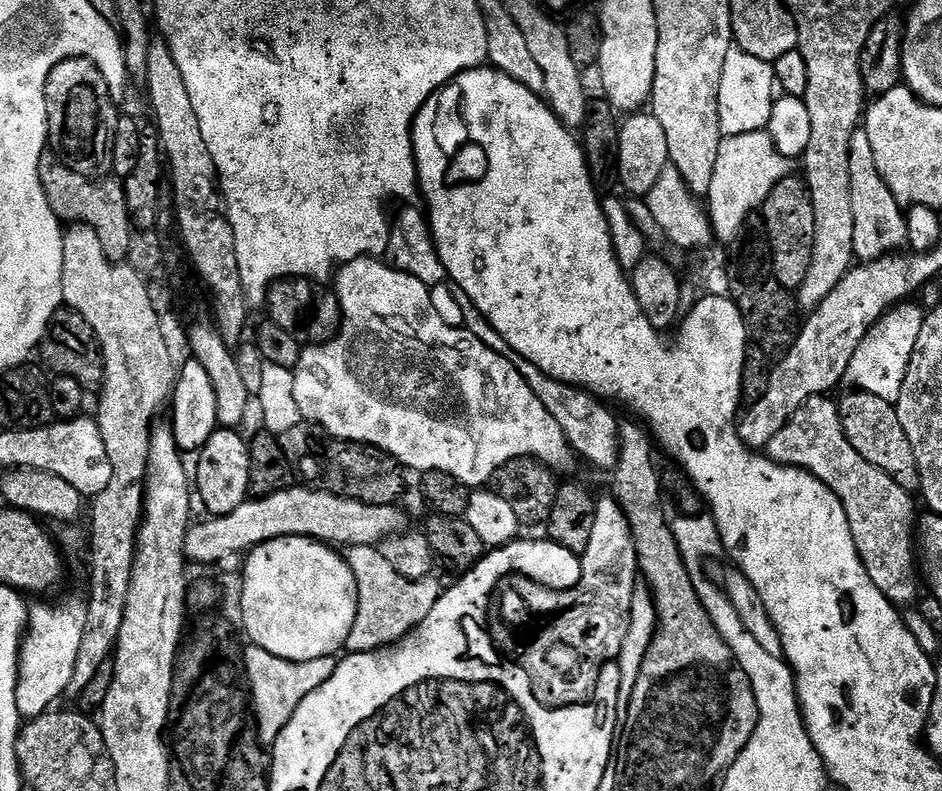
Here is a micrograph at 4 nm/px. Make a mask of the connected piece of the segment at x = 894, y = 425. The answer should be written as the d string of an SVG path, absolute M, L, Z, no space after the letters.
M850 390L846 393L838 400L838 426L843 430L842 436L867 463L889 474L904 490L915 491L918 486L916 459L903 436L895 405L866 392Z

